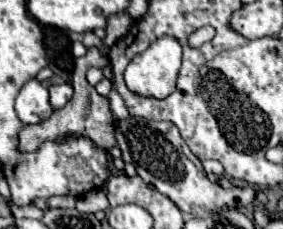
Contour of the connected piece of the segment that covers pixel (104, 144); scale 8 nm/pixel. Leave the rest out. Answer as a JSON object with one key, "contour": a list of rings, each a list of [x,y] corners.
{"contour":[[[88,48],[88,52],[82,58],[76,58],[74,68],[71,72],[71,85],[74,88],[74,98],[60,110],[54,110],[52,116],[48,120],[44,120],[38,126],[24,126],[18,134],[18,148],[22,152],[34,152],[38,150],[38,146],[42,146],[44,142],[62,142],[68,138],[90,138],[98,148],[110,150],[112,146],[116,146],[116,138],[114,138],[114,116],[110,112],[108,100],[102,98],[94,86],[88,84],[86,80],[86,70],[92,66],[106,66],[106,58],[102,58],[102,54],[98,52],[98,48]]]}

